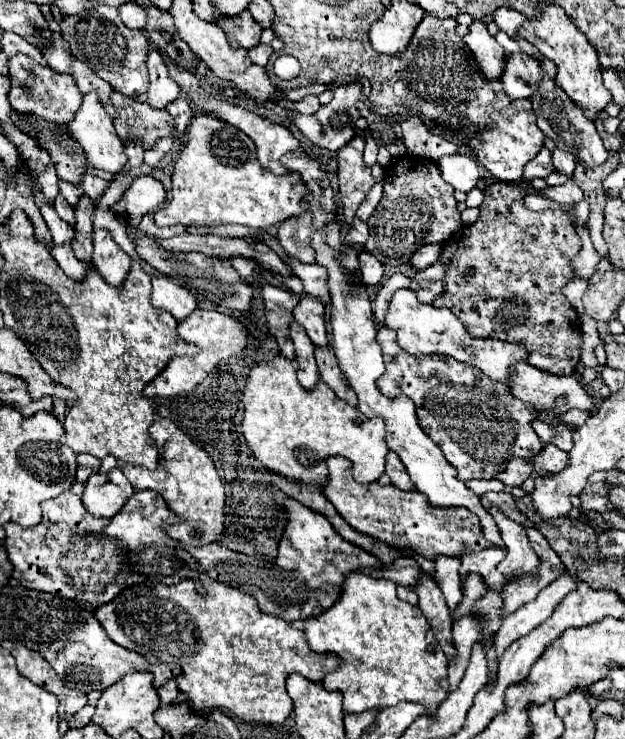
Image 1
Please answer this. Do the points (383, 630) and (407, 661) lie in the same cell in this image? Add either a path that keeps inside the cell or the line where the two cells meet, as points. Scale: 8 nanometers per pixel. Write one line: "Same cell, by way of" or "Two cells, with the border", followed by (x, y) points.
Same cell, by way of (404, 648)

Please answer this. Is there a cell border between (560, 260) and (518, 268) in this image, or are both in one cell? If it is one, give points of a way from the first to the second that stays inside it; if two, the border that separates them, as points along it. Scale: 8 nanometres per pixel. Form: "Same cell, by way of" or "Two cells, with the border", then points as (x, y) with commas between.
Same cell, by way of (533, 268)

